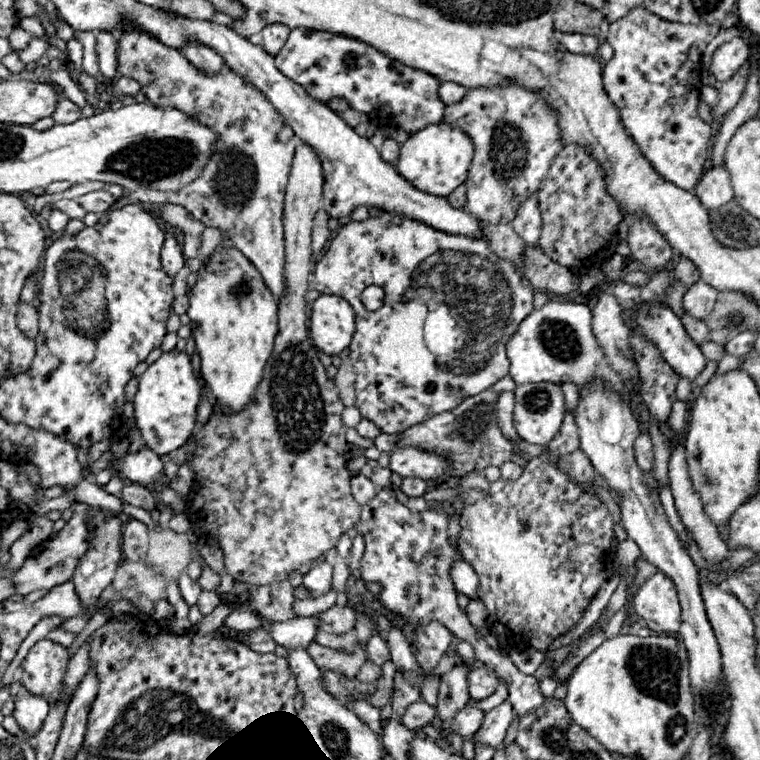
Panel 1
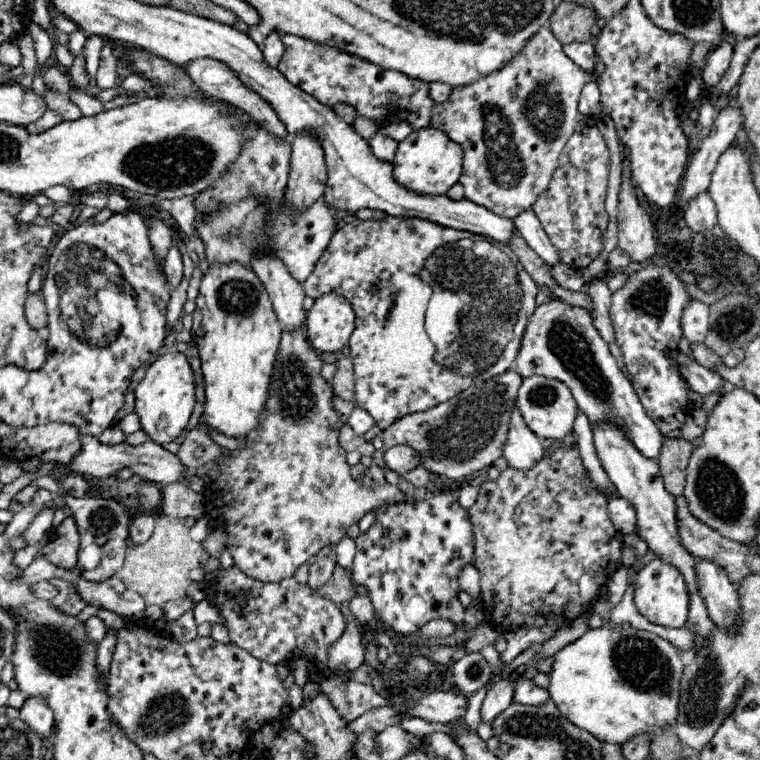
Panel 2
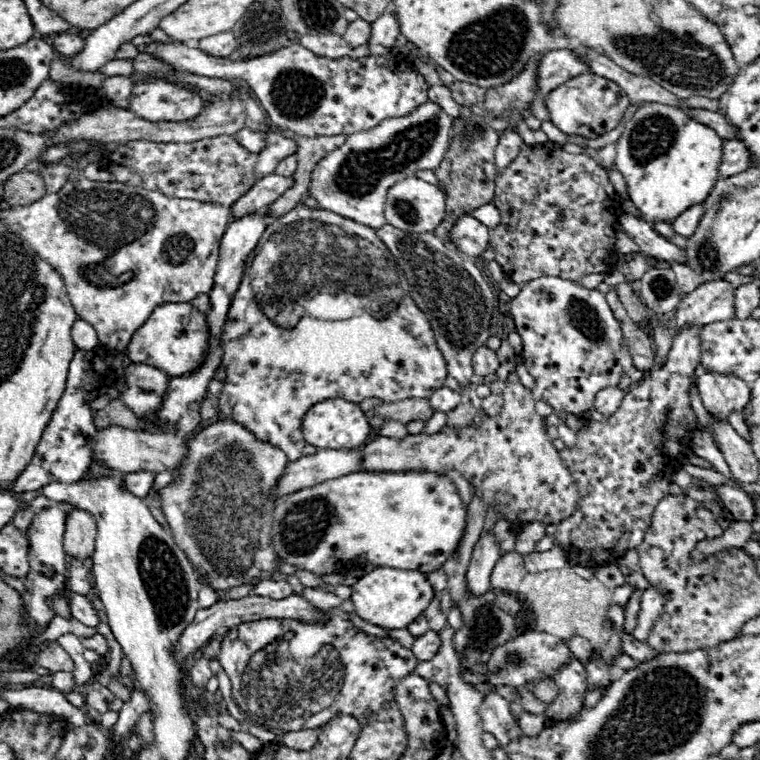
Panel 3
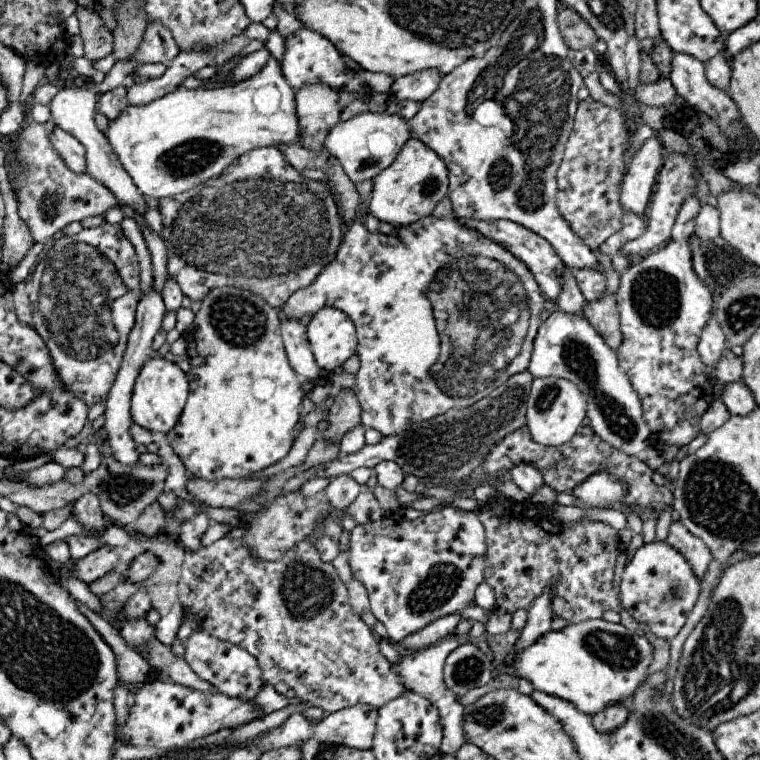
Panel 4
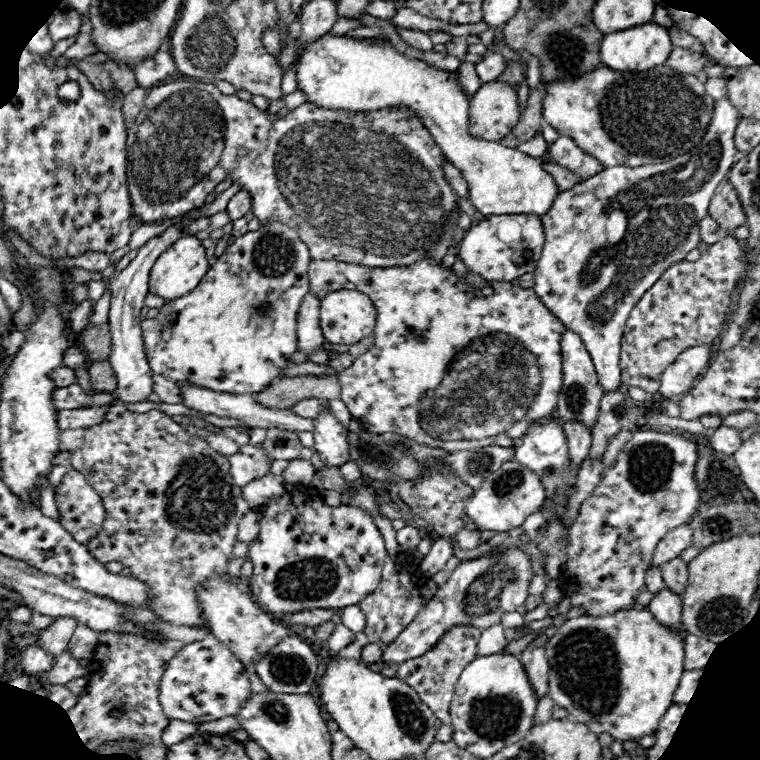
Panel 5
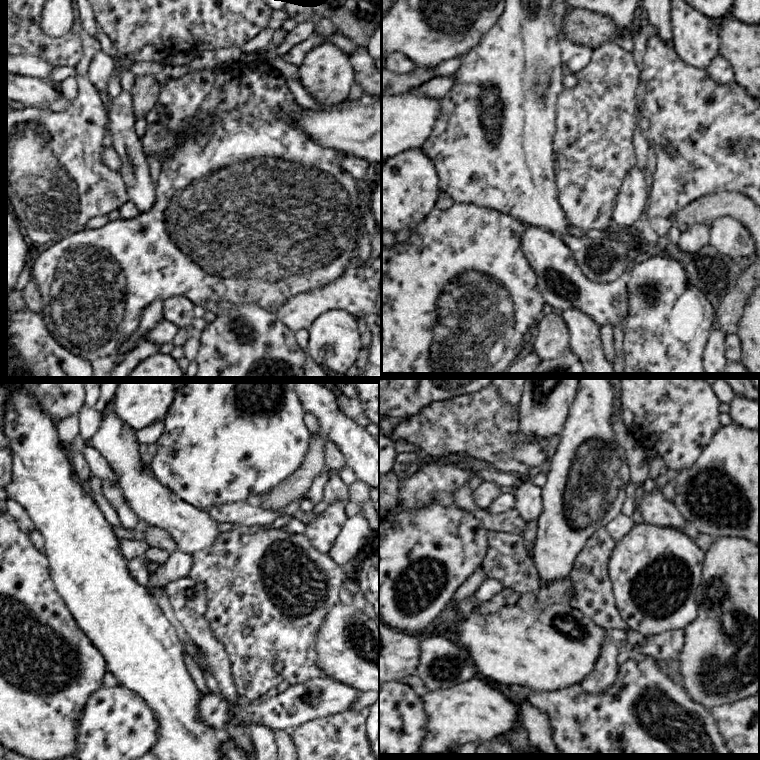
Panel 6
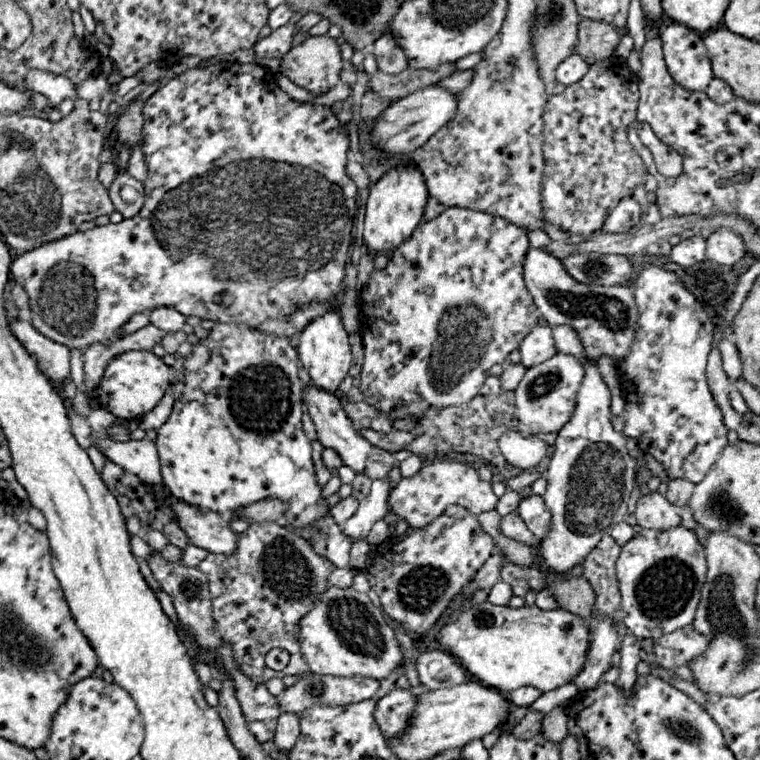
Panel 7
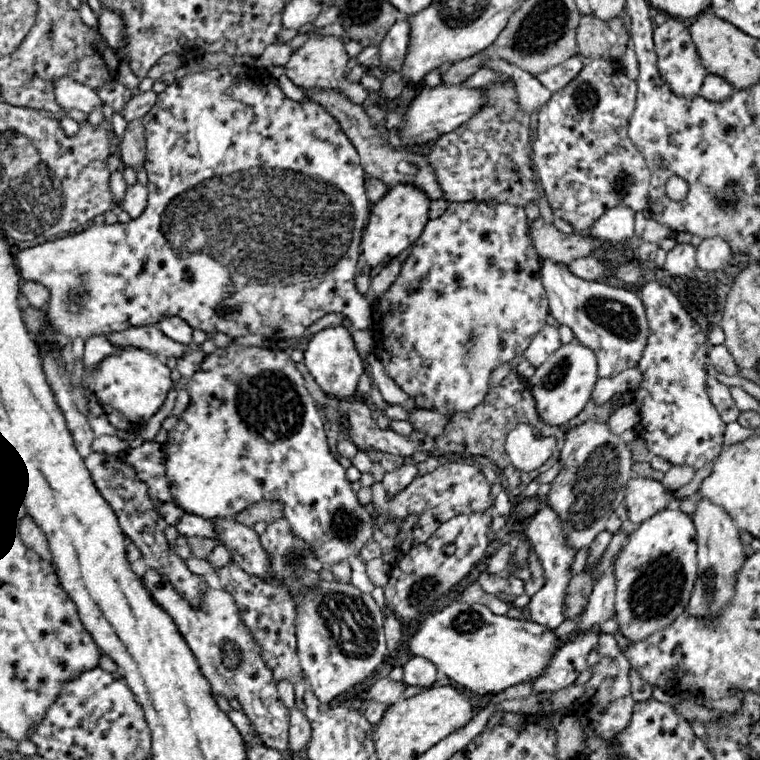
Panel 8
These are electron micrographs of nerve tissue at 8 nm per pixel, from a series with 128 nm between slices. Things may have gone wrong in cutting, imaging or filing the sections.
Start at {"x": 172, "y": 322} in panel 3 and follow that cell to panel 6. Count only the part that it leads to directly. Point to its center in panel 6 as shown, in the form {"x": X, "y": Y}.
{"x": 406, "y": 190}

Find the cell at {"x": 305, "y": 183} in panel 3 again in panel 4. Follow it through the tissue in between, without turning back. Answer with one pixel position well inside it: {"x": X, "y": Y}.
{"x": 603, "y": 314}

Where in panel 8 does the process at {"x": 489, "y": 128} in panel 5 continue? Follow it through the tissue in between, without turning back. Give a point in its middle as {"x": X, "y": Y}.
{"x": 320, "y": 64}

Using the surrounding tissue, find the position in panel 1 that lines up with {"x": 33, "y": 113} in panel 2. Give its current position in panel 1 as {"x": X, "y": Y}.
{"x": 36, "y": 114}

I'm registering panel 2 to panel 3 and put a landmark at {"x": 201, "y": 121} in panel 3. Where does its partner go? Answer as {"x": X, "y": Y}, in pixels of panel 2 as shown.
{"x": 628, "y": 201}

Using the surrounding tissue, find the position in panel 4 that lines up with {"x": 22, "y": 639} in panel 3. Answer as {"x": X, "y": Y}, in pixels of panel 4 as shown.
{"x": 113, "y": 10}

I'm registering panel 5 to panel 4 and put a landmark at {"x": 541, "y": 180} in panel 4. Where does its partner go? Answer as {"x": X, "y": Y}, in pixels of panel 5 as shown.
{"x": 617, "y": 307}

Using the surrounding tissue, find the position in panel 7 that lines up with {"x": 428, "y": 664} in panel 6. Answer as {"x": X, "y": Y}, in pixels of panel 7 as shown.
{"x": 440, "y": 669}

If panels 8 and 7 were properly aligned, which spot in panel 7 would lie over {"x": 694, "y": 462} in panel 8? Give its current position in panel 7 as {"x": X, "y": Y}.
{"x": 696, "y": 475}

